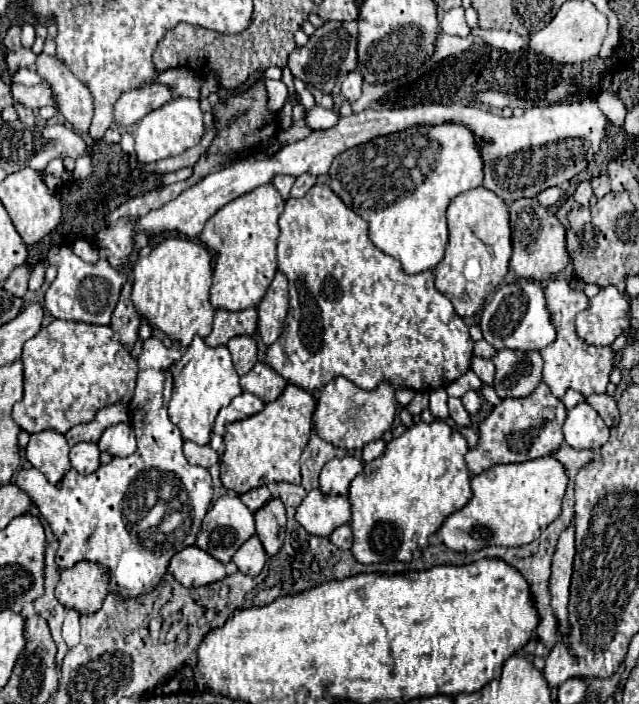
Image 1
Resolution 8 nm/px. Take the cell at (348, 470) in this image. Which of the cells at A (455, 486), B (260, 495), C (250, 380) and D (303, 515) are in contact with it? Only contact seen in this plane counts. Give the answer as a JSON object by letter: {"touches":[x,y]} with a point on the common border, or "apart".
{"A":{"touches":[354,478]},"B":"apart","C":"apart","D":{"touches":[331,495]}}

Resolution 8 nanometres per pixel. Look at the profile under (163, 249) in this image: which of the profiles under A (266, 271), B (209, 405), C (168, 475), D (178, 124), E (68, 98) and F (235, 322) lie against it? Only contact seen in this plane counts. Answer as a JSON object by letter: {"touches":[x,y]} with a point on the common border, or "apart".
{"A":{"touches":[210,288]},"B":{"touches":[192,340]},"C":{"touches":[179,344]},"D":"apart","E":"apart","F":{"touches":[212,323]}}

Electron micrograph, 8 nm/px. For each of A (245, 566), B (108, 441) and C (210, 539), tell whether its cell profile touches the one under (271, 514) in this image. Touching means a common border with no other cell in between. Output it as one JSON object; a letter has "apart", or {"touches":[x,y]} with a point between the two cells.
{"A":{"touches":[262,545]},"B":"apart","C":{"touches":[254,524]}}

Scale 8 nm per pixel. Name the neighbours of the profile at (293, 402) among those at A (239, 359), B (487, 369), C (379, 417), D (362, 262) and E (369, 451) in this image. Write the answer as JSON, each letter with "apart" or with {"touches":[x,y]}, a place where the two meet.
{"A":"apart","B":"apart","C":{"touches":[313,413]},"D":{"touches":[300,386]},"E":"apart"}

